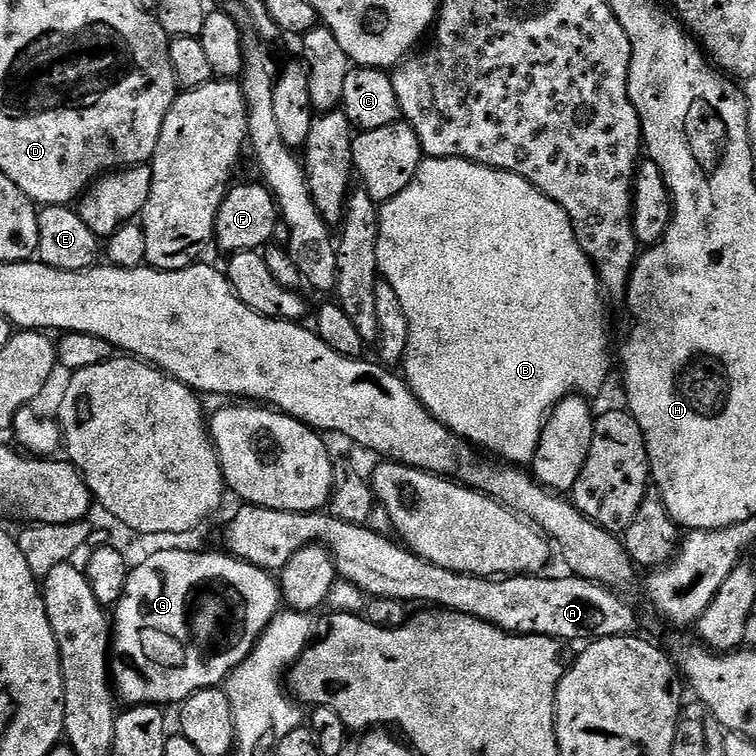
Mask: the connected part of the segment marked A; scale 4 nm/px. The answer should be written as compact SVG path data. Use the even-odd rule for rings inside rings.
M244 504L224 528L223 547L239 560L276 574L307 544L322 544L332 555L339 579L353 584L365 597L421 600L424 603L421 605L473 616L504 632L521 636L549 636L565 642L604 642L607 636L624 636L632 628L631 606L620 597L623 595L619 591L605 584L571 574L556 576L553 580L548 574L508 574L503 578L467 576L465 572L446 570L423 560L403 543L388 538L370 526L342 522L323 511L287 512Z

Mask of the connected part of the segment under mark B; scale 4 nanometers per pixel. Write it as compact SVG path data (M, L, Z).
M435 158L421 160L418 174L412 179L410 186L406 186L406 190L402 190L402 194L398 194L394 198L387 200L386 203L379 205L377 266L383 283L391 286L394 294L398 294L398 302L402 302L402 314L406 314L406 322L410 326L410 338L406 342L406 354L402 361L402 369L404 368L402 376L408 385L408 389L418 397L420 405L434 419L442 422L442 426L446 426L455 436L460 437L461 440L475 446L481 453L513 466L531 465L532 459L536 456L536 447L540 445L540 432L544 428L544 421L547 420L549 412L556 407L556 403L573 394L592 398L595 392L603 390L604 383L608 380L608 324L604 321L605 297L602 295L600 279L596 277L596 267L590 262L588 255L578 246L578 240L574 234L568 215L550 198L543 196L533 184L526 182L526 178L522 178L513 172L503 172L497 168L488 168L485 164L475 164L469 160L453 160L451 158L447 160L438 160Z

